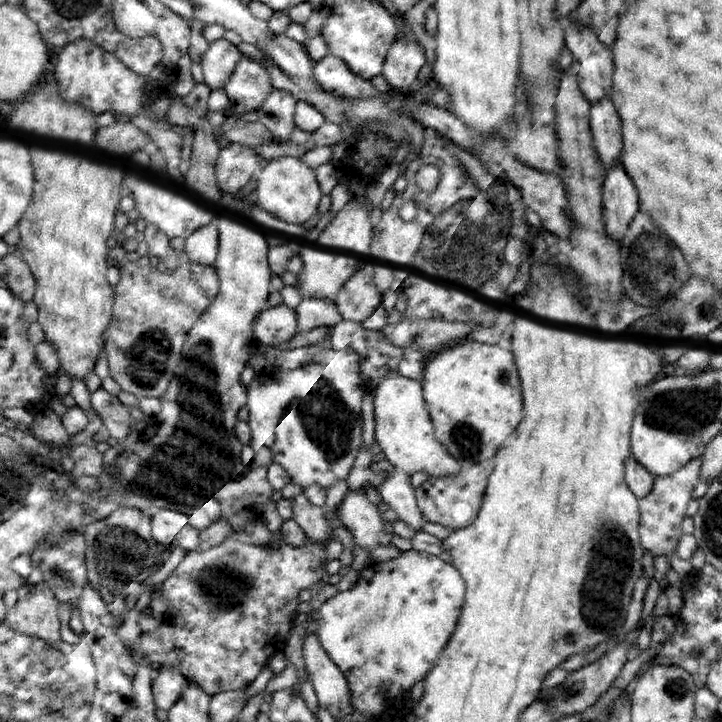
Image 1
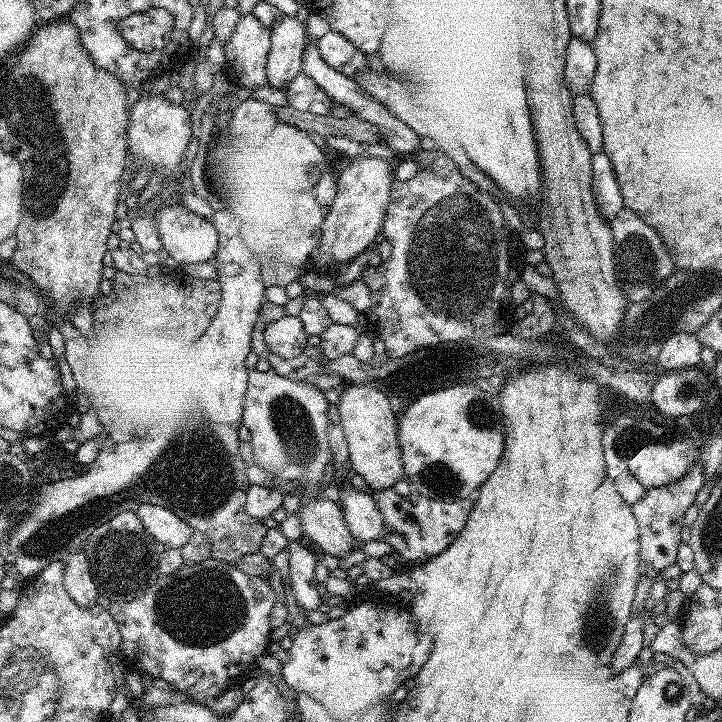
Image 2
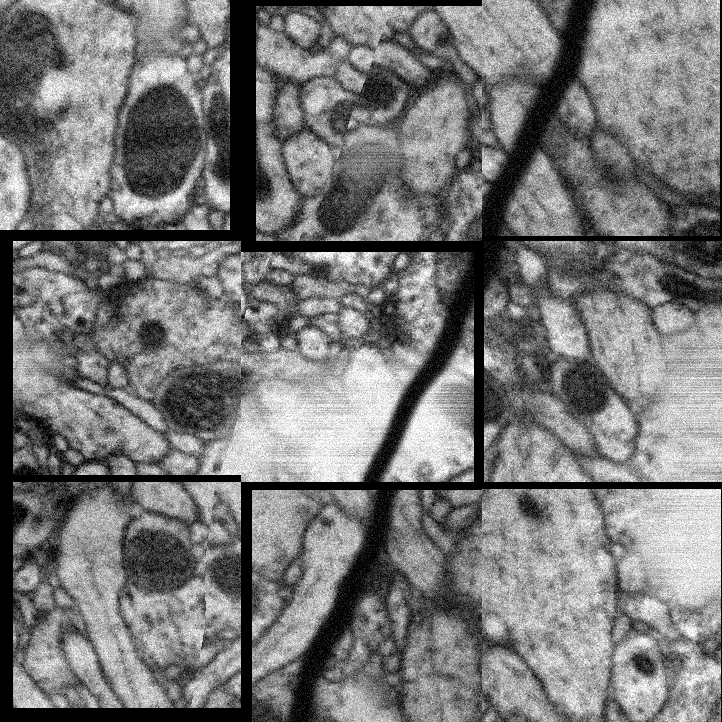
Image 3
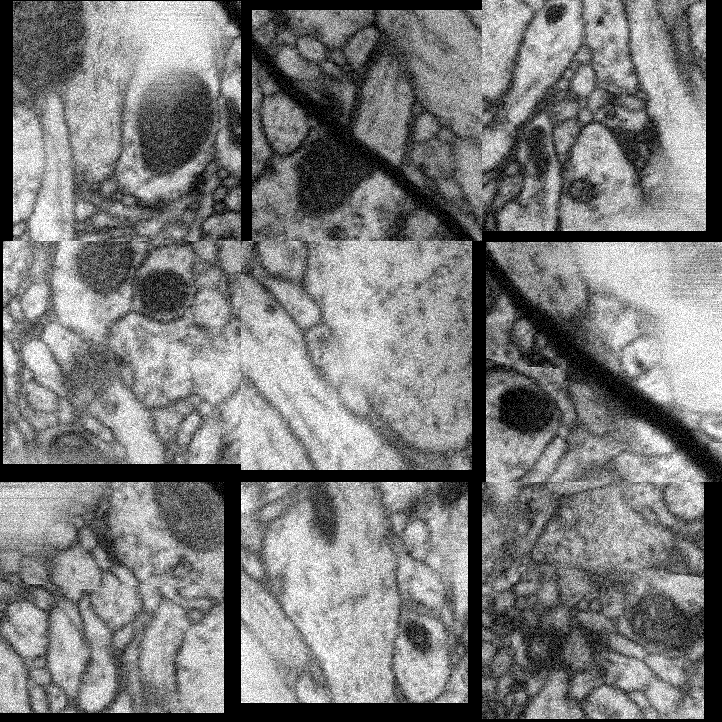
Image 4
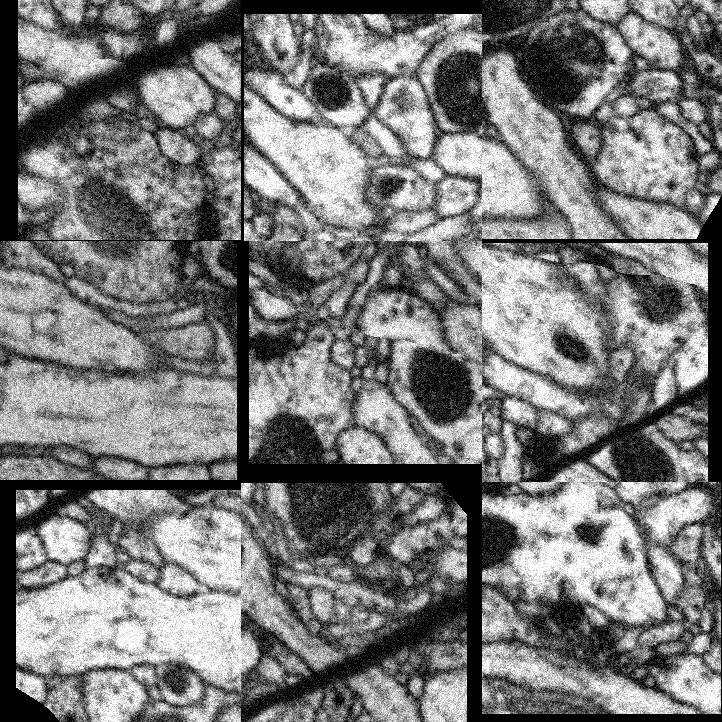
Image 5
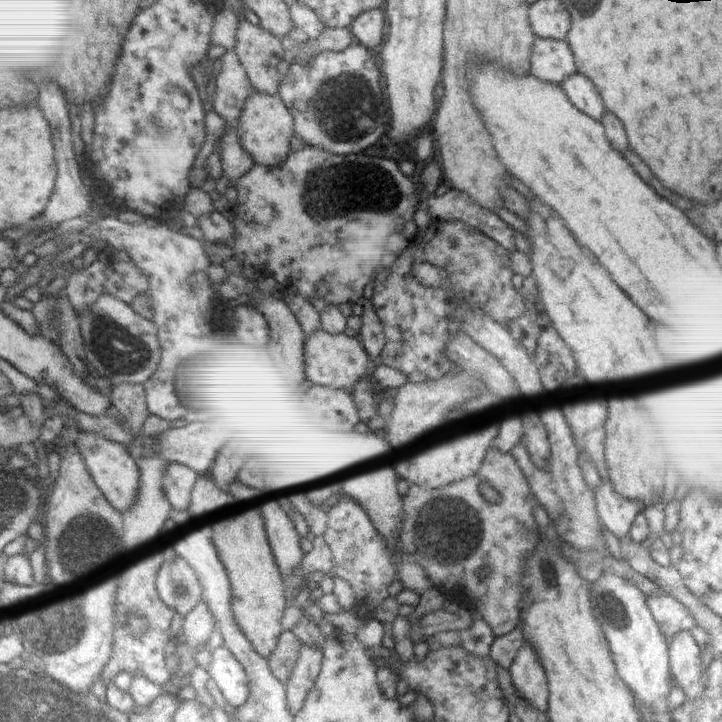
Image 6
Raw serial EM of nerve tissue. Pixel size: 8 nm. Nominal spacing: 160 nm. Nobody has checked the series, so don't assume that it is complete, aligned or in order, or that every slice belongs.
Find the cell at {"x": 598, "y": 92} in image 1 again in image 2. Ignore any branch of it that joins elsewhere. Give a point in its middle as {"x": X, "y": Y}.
{"x": 582, "y": 61}

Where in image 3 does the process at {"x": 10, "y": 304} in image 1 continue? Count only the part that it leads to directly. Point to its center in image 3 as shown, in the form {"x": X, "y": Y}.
{"x": 98, "y": 428}

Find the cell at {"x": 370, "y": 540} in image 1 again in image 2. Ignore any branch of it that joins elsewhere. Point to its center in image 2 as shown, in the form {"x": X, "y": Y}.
{"x": 322, "y": 522}

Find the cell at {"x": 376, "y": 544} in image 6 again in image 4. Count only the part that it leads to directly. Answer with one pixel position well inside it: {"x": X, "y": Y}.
{"x": 607, "y": 33}

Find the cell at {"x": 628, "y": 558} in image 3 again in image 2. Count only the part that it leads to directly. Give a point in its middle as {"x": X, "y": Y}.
{"x": 631, "y": 646}

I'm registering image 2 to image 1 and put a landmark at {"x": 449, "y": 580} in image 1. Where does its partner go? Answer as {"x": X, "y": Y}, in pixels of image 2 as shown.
{"x": 428, "y": 612}

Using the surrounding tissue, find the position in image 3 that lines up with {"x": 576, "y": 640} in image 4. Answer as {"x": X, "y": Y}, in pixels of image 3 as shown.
{"x": 109, "y": 418}

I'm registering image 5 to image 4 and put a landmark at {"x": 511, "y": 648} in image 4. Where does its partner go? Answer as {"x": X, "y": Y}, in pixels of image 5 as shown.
{"x": 319, "y": 604}

